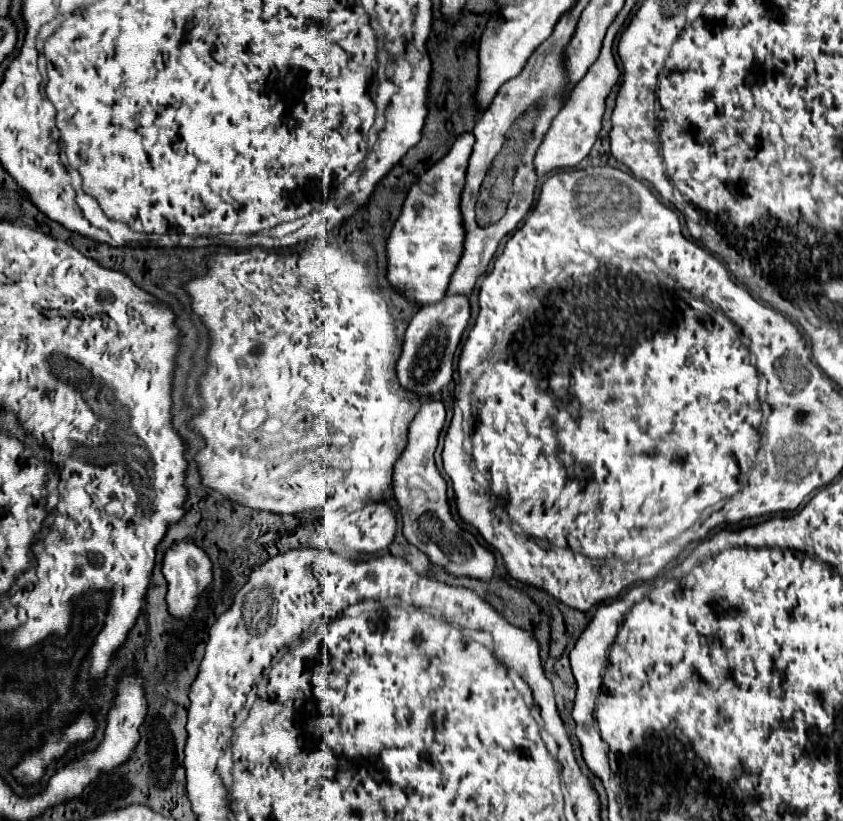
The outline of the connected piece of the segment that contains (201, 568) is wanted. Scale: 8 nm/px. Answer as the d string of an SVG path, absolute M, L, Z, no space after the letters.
M190 540L178 542L174 544L166 556L164 556L164 564L162 564L162 572L164 578L168 580L168 610L174 618L186 618L192 616L192 612L198 608L200 604L200 596L204 594L204 590L212 584L212 562L210 558Z

